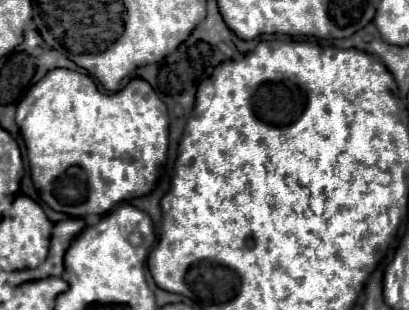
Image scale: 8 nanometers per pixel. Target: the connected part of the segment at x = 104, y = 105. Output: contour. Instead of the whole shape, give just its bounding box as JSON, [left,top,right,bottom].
[17,68,169,218]

